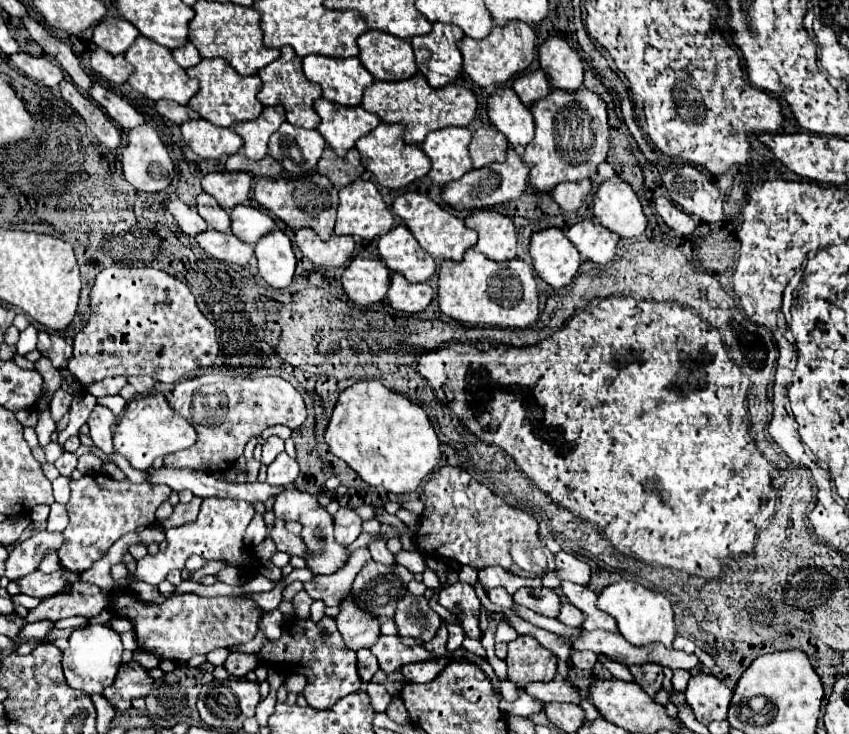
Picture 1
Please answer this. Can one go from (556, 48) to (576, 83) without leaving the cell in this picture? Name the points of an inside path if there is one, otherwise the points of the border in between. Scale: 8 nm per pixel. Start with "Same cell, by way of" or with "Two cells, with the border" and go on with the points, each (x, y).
Same cell, by way of (571, 78)

